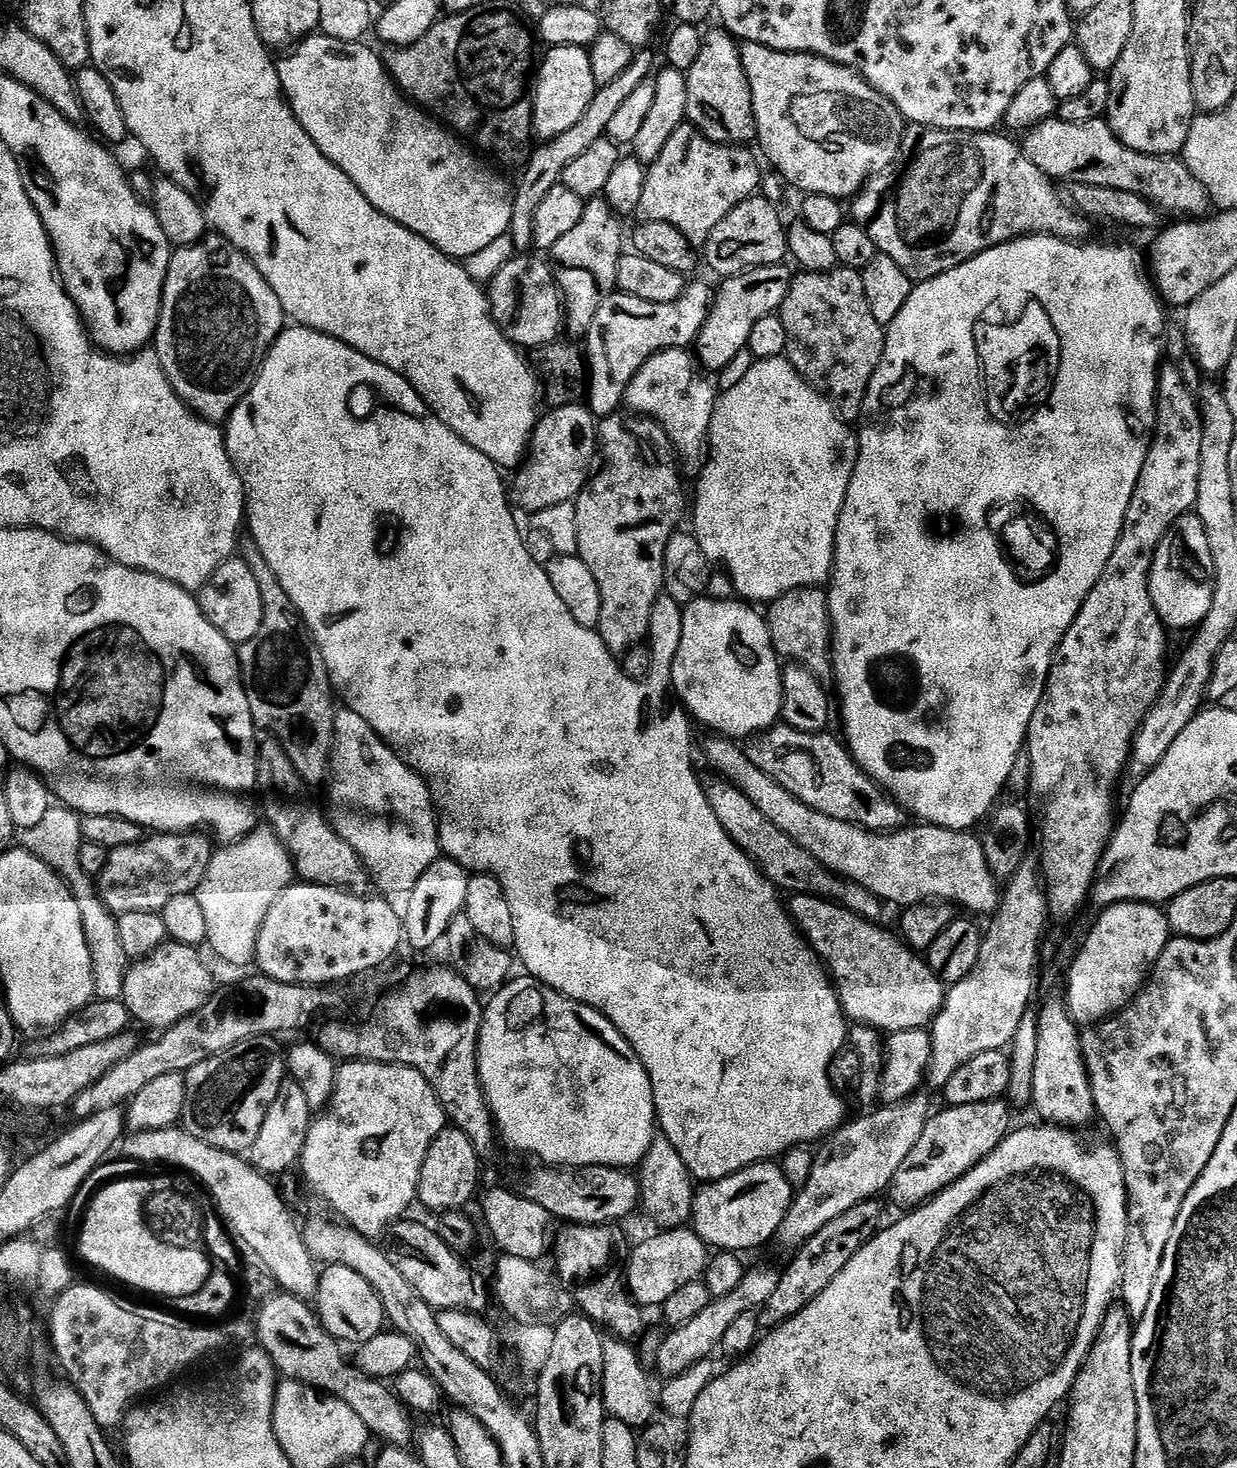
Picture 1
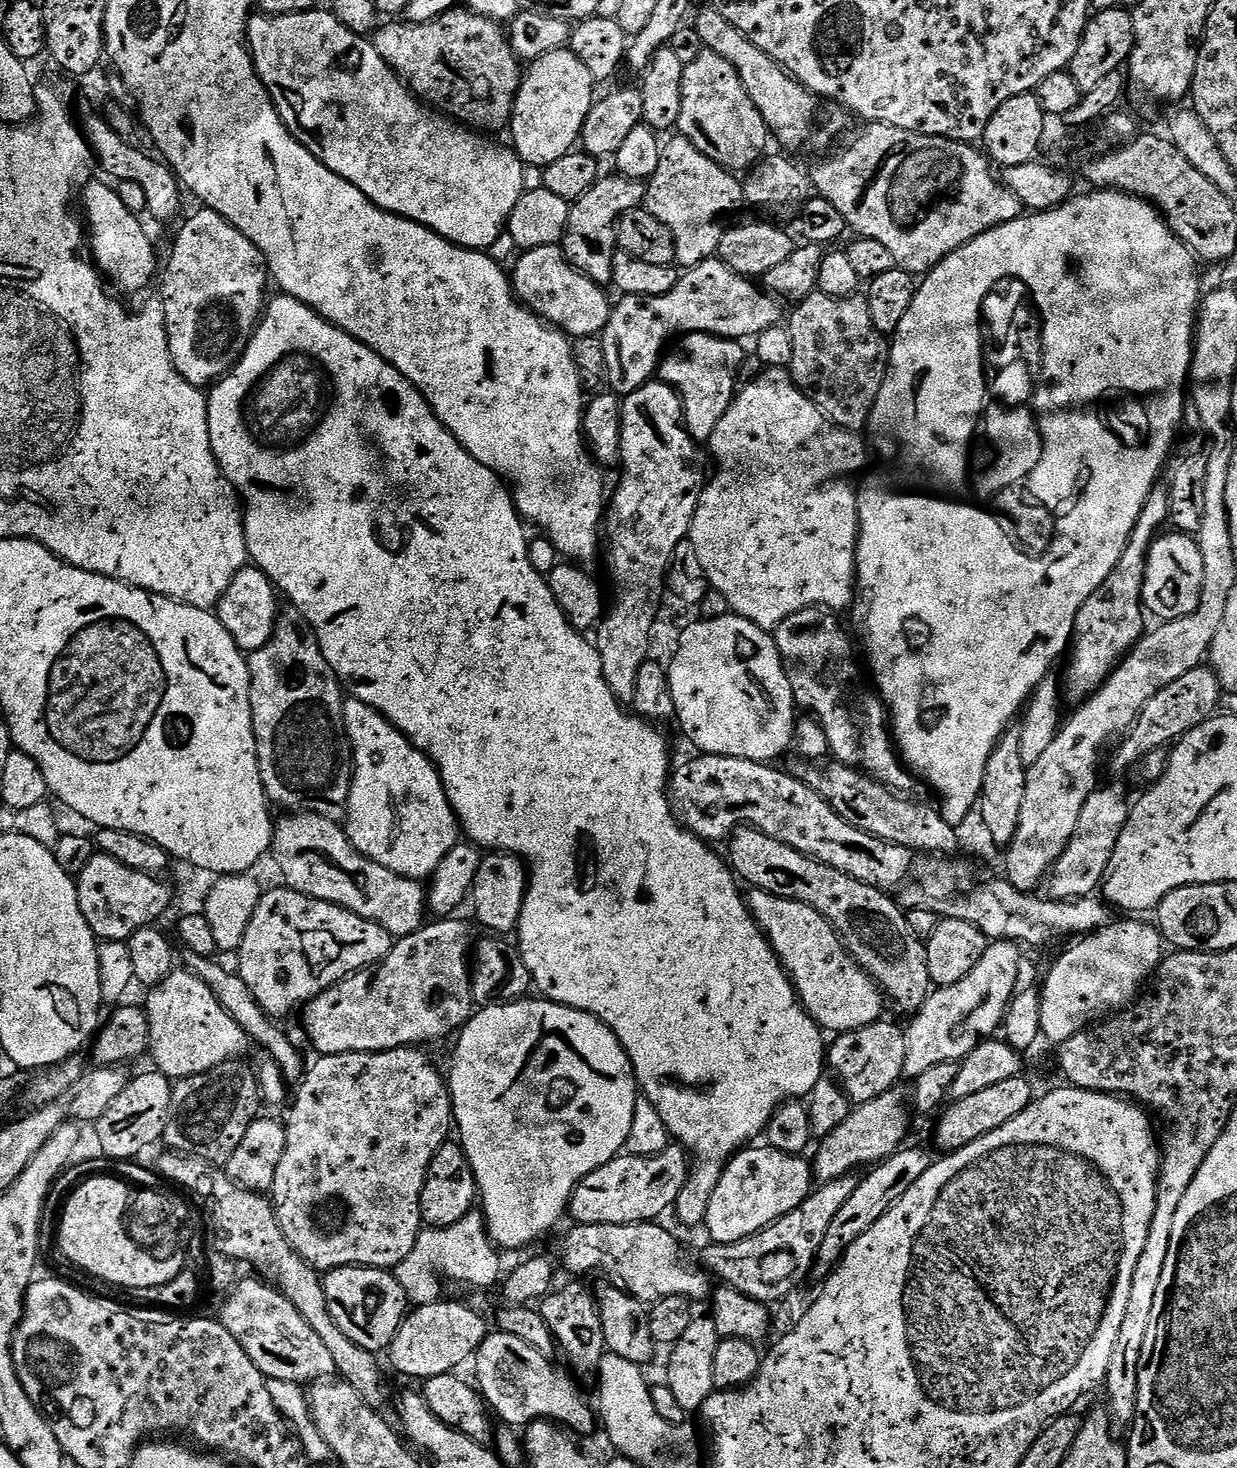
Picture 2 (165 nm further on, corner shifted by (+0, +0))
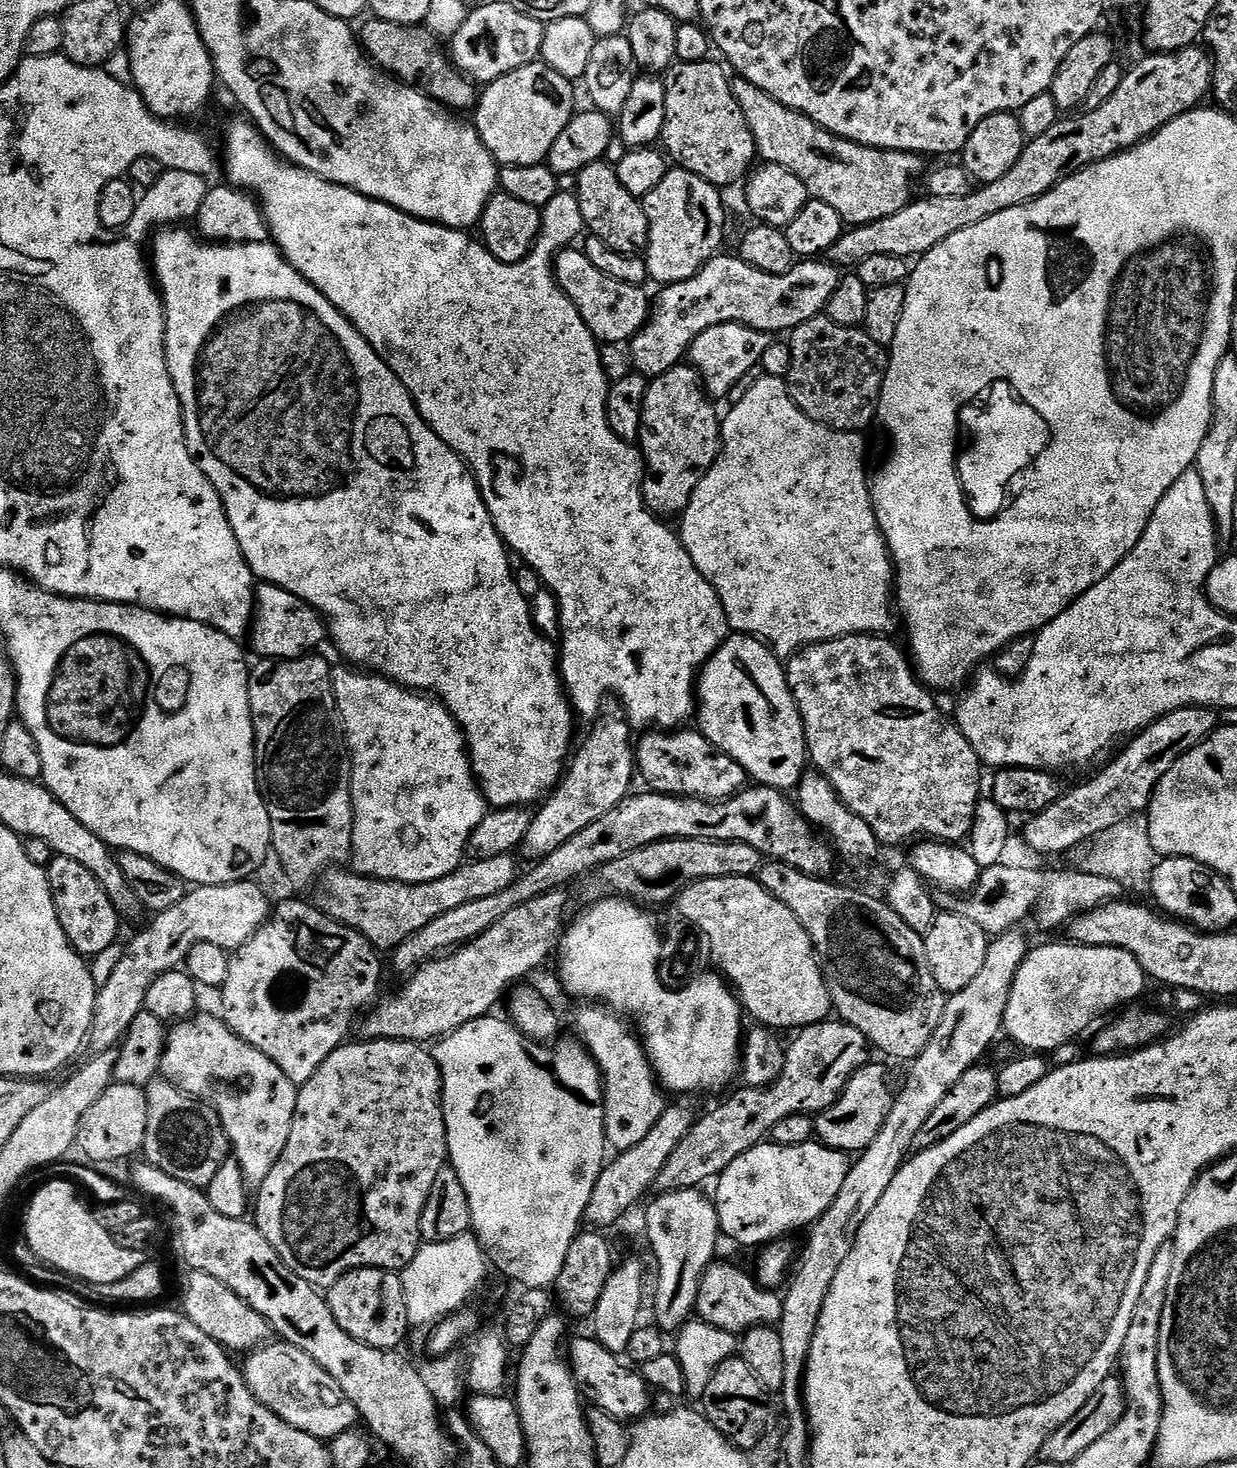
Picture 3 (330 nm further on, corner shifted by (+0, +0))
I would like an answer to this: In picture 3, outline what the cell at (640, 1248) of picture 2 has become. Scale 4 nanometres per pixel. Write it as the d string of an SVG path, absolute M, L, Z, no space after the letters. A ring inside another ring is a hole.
M719 1260L709 1264L700 1279L695 1315L710 1326L718 1326L718 1330L726 1330L737 1338L751 1328L776 1328L782 1318L783 1295L779 1291L761 1287L751 1271L743 1272L736 1264Z

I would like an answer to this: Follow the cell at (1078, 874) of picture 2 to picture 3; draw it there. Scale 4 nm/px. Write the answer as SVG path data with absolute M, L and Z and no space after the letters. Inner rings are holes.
M1023 931L1003 932L988 945L986 960L970 984L965 989L947 997L942 1014L942 1022L930 1038L926 1050L911 1061L908 1082L904 1090L897 1091L894 1099L897 1102L910 1102L918 1110L935 1110L938 1102L950 1094L954 1082L966 1074L966 1070L977 1067L984 1056L984 1051L1002 1036L1006 1002L1010 1002L1010 990L1014 986L1014 978L1027 958L1030 943L1023 936Z

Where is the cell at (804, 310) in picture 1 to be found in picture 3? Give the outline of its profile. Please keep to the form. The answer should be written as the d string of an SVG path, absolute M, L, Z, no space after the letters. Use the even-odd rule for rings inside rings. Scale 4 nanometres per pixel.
M827 314L792 329L787 341L792 355L790 381L794 402L814 422L839 432L863 433L878 416L888 352L863 327L838 326Z

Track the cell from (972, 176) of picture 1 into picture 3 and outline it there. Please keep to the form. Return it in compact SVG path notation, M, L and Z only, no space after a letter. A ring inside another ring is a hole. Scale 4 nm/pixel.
M732 80L732 93L746 114L754 134L759 159L796 174L805 183L809 197L834 206L845 225L869 224L878 218L898 214L914 199L912 180L925 175L925 157L914 152L891 152L867 148L828 132L802 113L782 106L770 94L758 90L748 80Z

